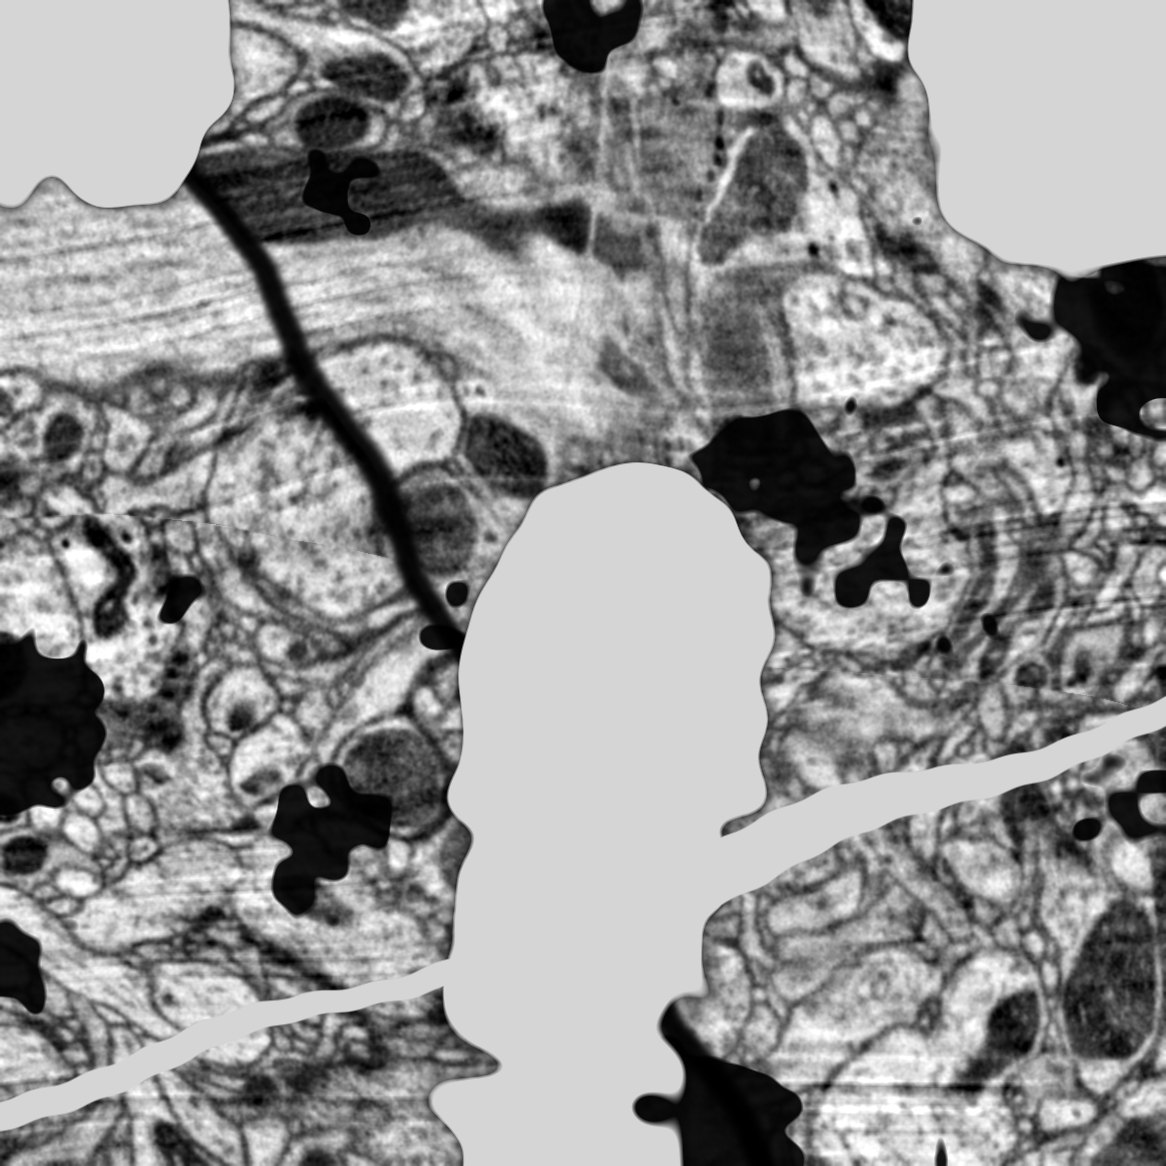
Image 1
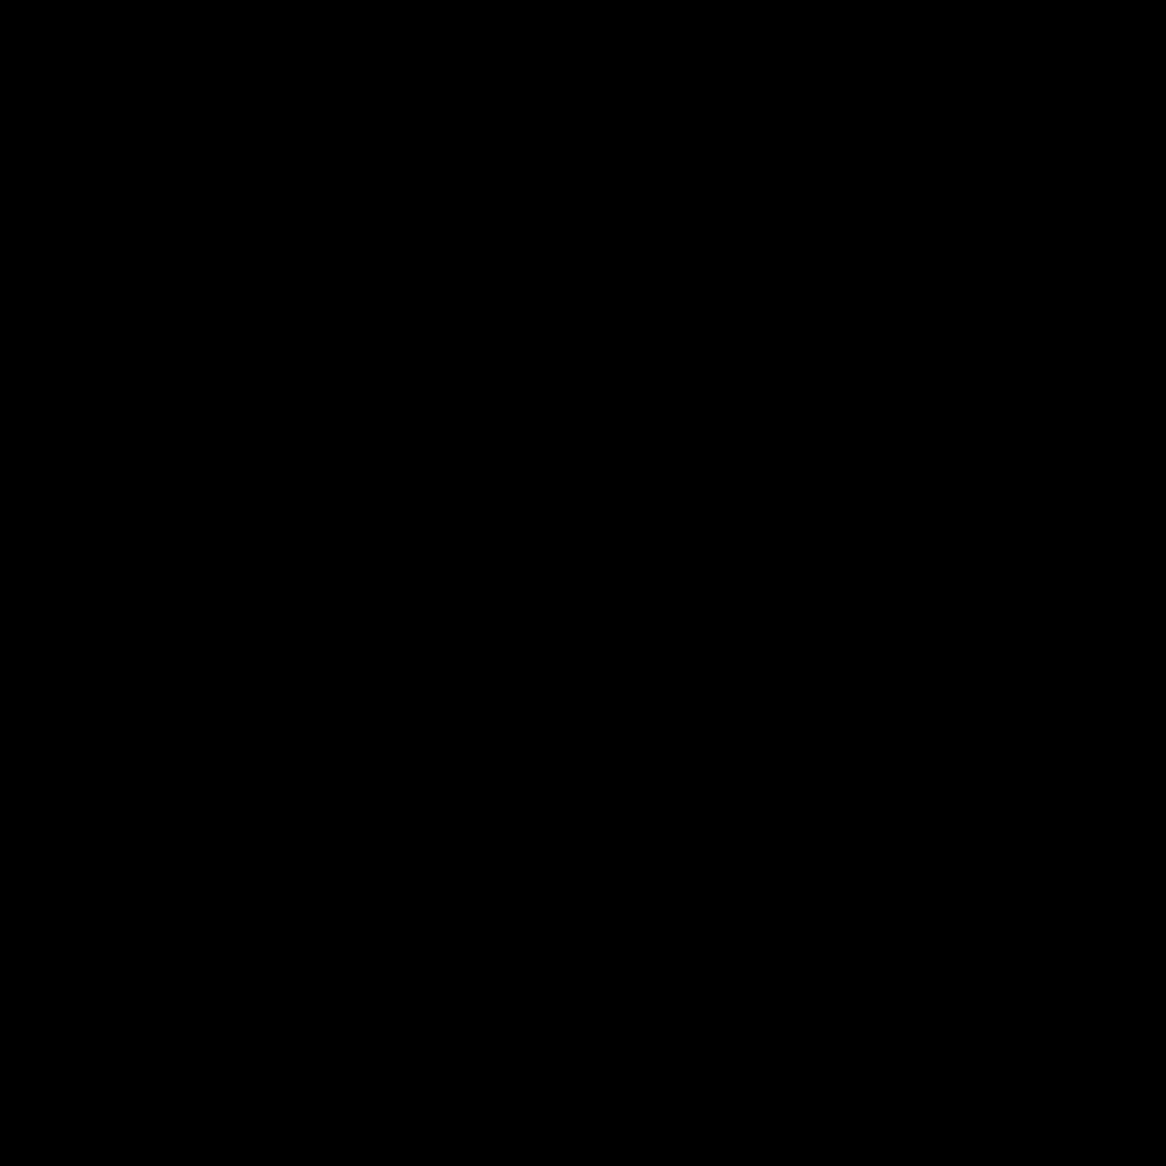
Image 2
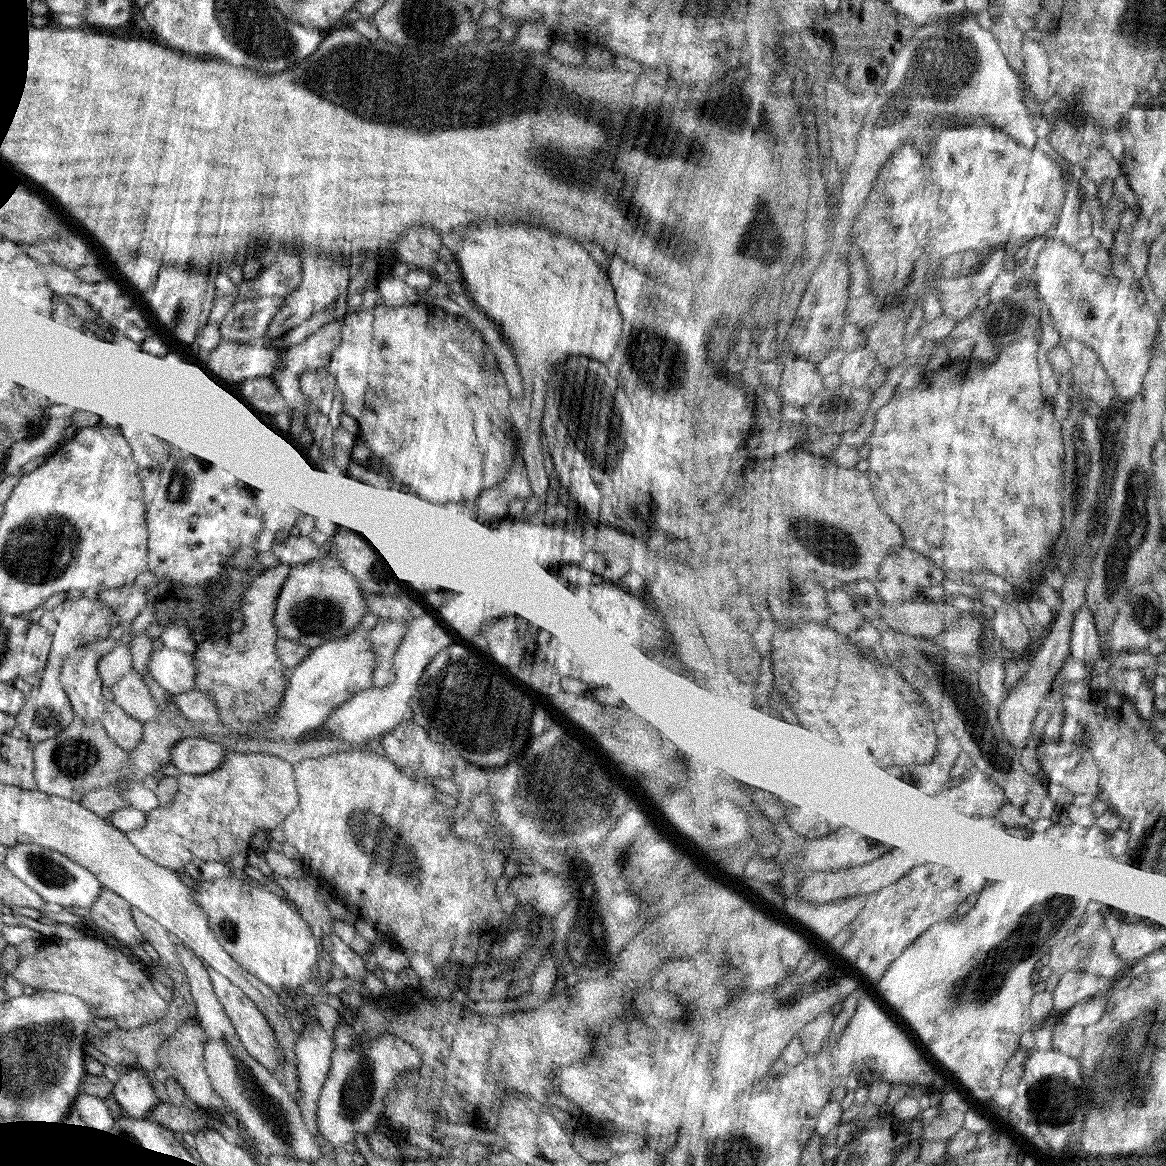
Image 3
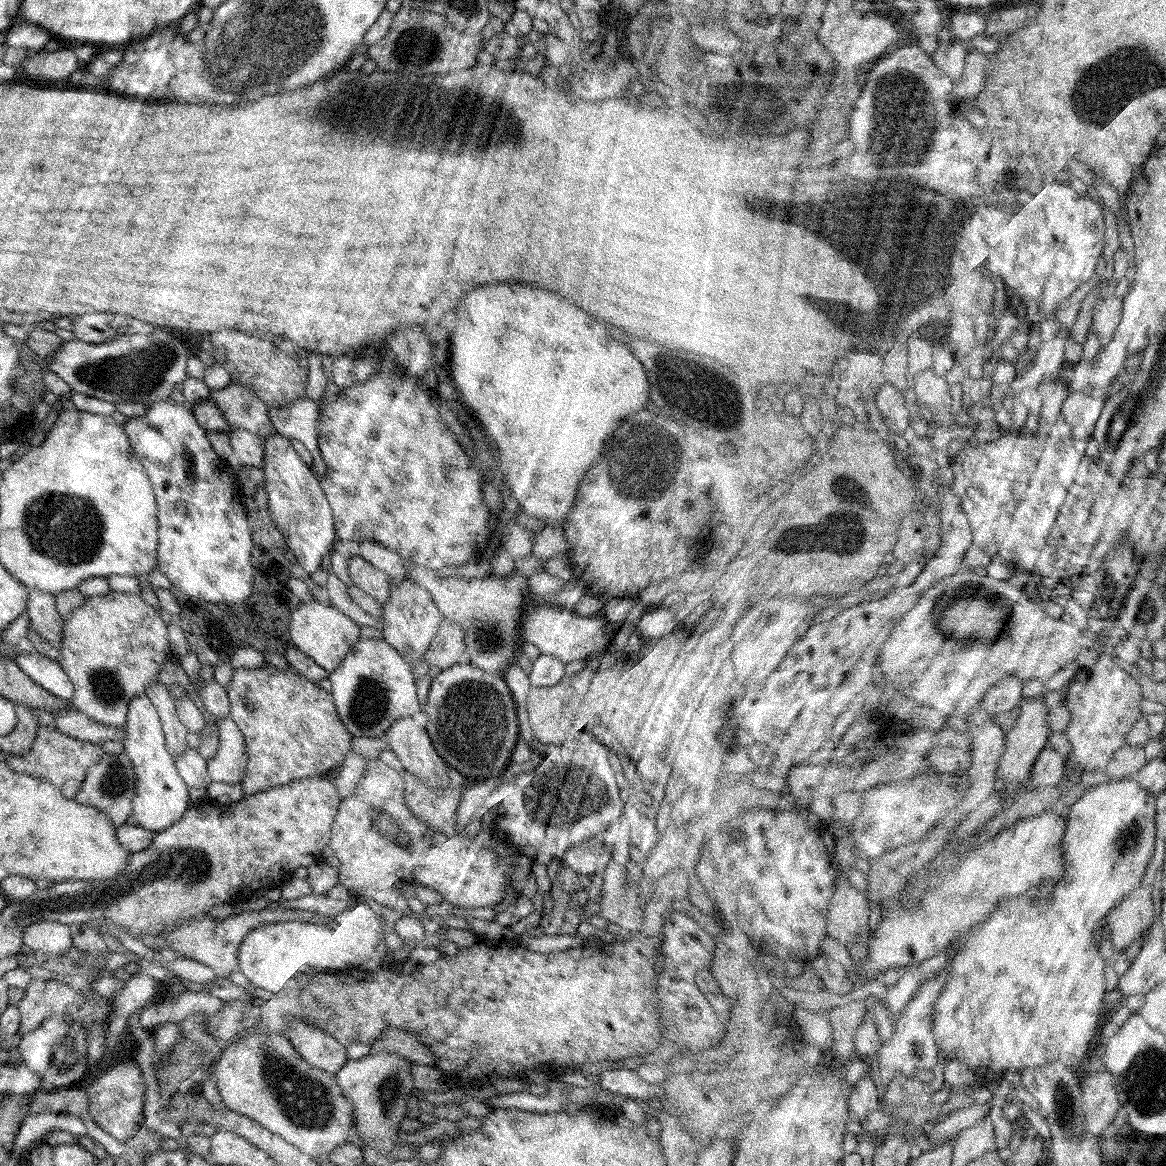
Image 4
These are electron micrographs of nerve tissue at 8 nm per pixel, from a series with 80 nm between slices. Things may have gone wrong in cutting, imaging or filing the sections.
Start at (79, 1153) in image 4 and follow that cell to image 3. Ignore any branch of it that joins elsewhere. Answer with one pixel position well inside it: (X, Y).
(94, 1111)

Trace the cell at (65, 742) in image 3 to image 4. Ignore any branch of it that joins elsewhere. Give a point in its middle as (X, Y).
(109, 786)

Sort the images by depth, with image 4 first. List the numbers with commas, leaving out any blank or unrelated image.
4, 1, 3

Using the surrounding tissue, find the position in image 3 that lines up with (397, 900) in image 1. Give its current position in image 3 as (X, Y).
(455, 839)

